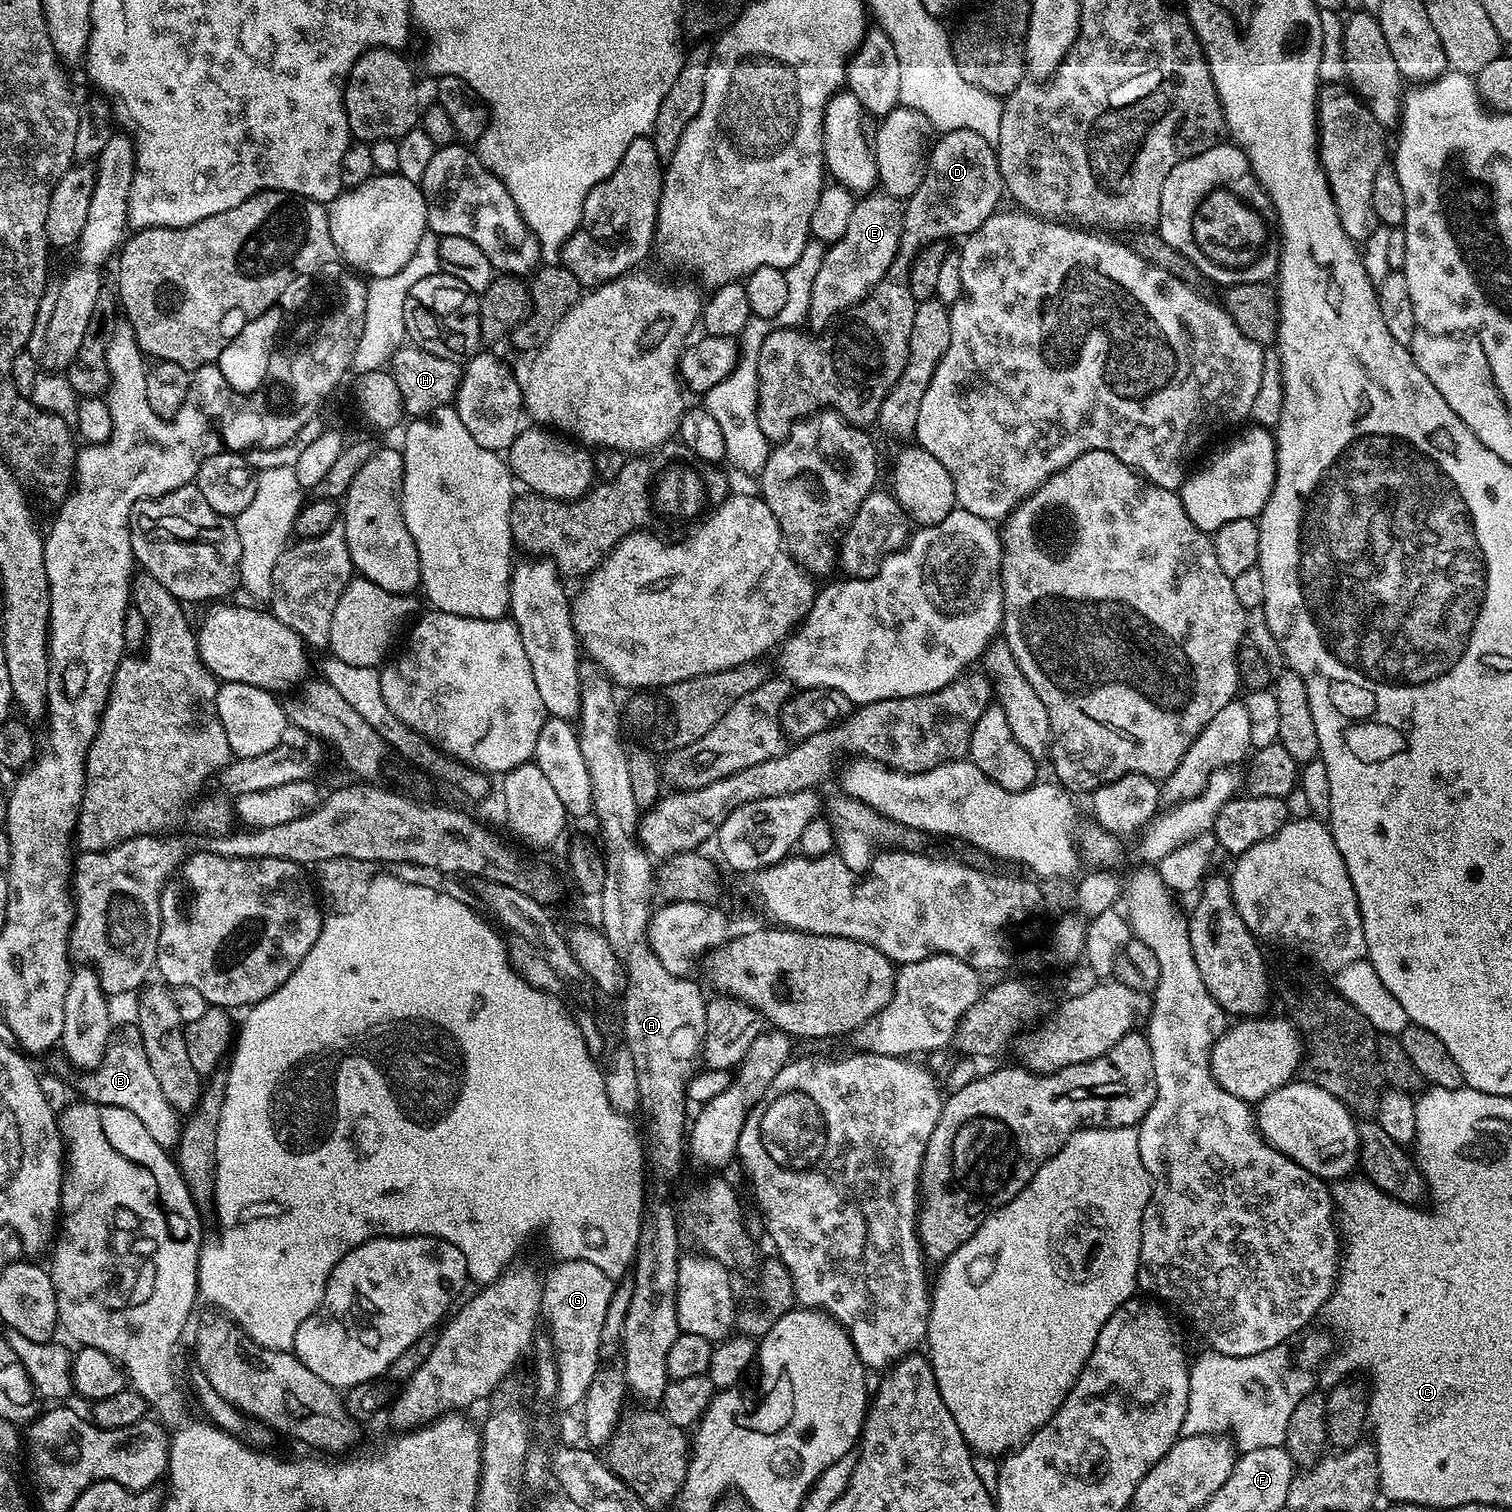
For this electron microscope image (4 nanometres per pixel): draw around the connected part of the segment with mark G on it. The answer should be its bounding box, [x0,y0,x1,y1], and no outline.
[540,1260,614,1408]

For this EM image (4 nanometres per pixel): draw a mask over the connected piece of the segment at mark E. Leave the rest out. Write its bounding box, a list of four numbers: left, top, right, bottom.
[807,194,902,329]

